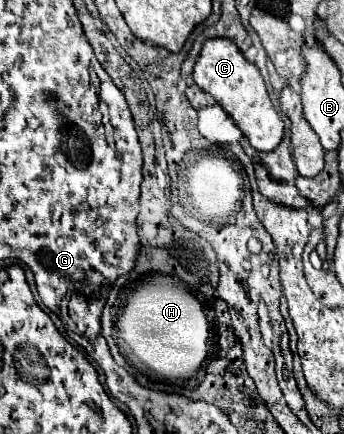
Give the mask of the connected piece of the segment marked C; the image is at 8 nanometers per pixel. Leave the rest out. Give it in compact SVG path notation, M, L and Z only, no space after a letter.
M224 38L206 40L194 64L192 76L194 82L204 92L212 94L214 100L234 118L236 126L242 130L242 134L256 150L270 152L280 144L284 136L284 122L268 98L266 84L260 70L242 56L242 52L234 46L234 42Z

